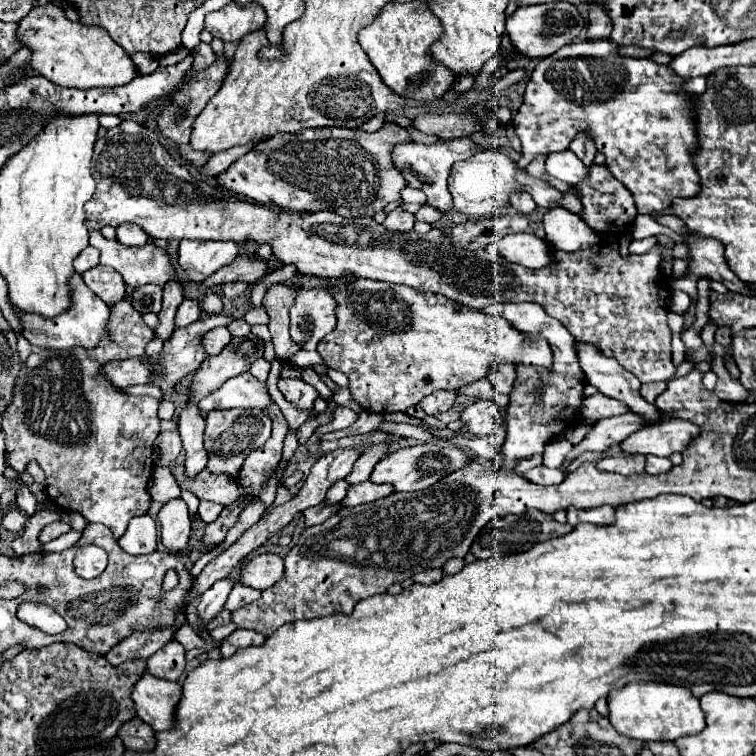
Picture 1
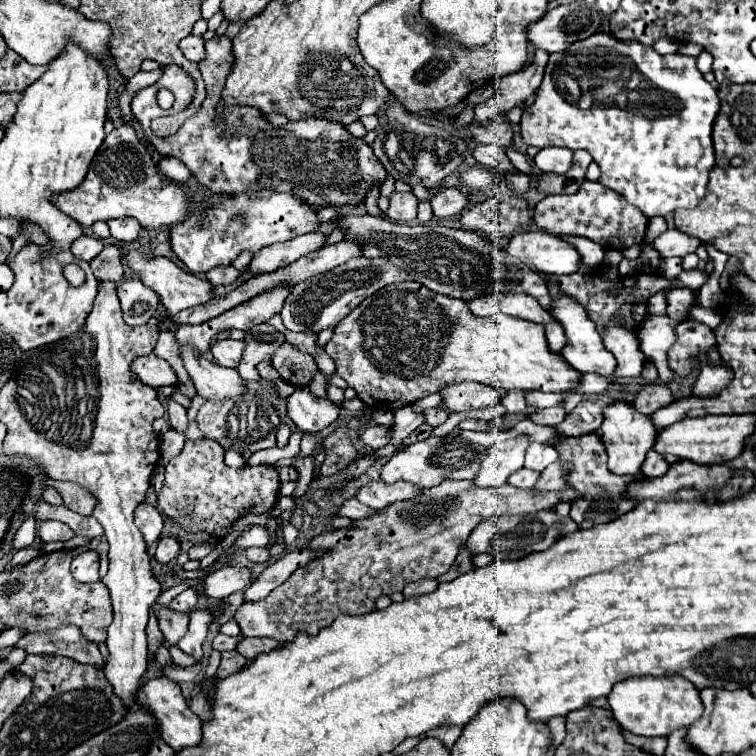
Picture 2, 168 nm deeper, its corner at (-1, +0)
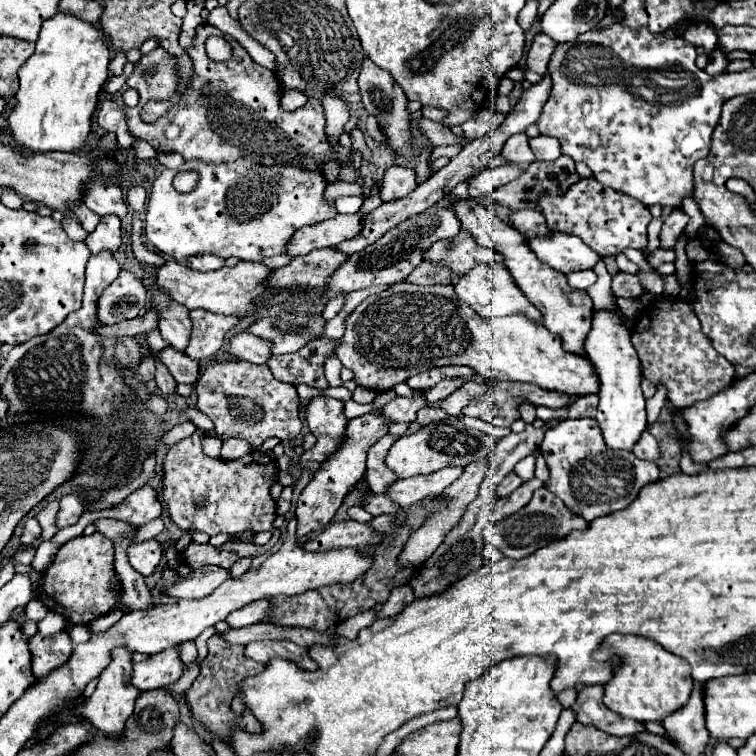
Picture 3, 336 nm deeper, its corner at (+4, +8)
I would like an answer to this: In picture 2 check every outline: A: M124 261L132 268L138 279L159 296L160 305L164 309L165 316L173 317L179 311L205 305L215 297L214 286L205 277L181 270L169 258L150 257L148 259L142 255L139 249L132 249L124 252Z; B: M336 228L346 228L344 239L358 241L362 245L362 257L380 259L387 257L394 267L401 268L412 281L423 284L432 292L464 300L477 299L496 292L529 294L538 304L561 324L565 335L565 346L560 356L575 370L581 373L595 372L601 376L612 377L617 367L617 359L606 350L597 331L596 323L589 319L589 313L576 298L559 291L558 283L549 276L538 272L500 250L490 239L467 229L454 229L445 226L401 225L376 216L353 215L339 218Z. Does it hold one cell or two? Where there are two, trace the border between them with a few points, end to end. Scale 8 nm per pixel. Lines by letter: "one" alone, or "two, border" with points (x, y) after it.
A: one
B: two, border (547, 276), (543, 279), (547, 285), (548, 293), (552, 297), (549, 311)

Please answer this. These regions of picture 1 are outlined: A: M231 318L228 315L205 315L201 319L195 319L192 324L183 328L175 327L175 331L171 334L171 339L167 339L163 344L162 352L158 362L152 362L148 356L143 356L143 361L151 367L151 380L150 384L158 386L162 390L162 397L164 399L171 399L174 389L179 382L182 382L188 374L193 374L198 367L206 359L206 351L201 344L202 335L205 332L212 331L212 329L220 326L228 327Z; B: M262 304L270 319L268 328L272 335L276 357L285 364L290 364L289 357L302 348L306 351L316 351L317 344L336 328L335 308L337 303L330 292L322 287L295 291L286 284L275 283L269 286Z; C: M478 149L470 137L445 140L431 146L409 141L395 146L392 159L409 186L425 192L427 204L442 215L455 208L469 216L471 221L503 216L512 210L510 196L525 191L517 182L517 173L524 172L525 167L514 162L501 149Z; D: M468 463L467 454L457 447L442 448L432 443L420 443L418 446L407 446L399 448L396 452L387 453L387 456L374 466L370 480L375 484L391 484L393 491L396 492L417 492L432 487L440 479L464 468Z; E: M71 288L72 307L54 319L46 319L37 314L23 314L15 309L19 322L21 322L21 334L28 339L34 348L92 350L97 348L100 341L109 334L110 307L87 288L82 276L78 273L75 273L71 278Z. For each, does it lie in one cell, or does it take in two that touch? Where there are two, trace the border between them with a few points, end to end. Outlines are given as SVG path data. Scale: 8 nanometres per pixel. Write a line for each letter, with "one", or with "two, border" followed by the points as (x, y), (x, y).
A: one
B: two, border (297, 291), (289, 308), (288, 330), (290, 337), (301, 348)
C: two, border (477, 150), (450, 167), (447, 190), (452, 198), (453, 207)
D: one
E: one

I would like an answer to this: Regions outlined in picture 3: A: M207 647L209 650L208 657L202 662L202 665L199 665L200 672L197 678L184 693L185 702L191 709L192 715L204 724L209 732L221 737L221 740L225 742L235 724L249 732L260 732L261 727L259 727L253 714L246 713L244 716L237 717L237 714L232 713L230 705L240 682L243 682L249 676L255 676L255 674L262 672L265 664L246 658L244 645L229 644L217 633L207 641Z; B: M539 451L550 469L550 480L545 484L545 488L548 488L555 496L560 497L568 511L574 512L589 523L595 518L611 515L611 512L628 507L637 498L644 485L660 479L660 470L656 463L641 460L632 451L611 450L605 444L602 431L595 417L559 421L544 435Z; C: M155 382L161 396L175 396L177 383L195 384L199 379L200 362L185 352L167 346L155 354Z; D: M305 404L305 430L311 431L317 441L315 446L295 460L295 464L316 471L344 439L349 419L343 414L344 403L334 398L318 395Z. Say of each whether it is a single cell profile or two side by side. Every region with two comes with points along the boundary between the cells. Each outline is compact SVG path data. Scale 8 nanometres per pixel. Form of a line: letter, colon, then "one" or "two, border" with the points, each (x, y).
A: one
B: one
C: two, border (155, 361), (158, 360), (163, 365), (176, 383)
D: one

